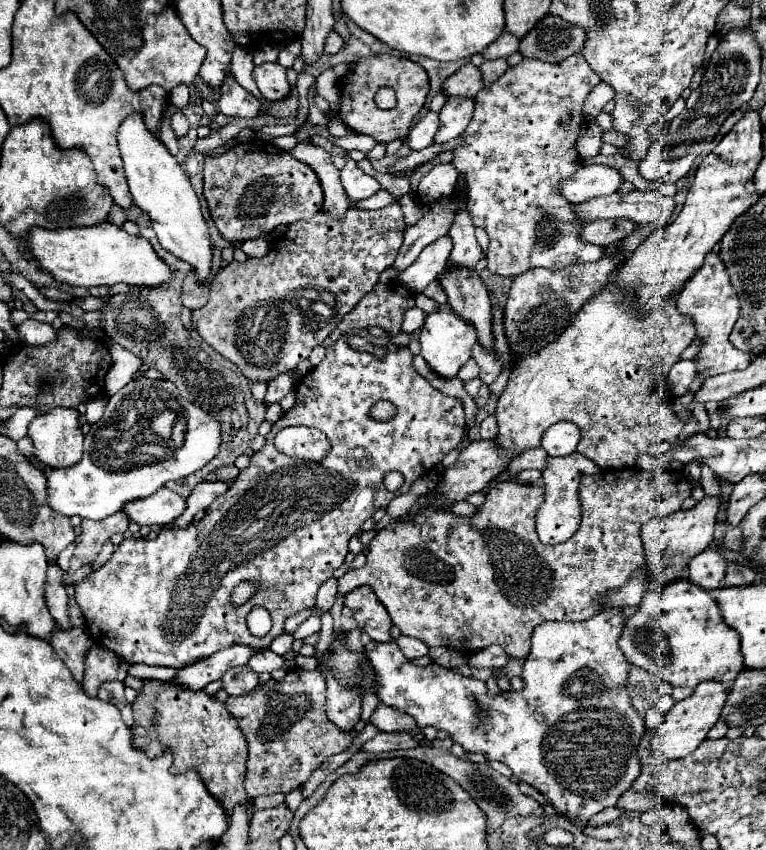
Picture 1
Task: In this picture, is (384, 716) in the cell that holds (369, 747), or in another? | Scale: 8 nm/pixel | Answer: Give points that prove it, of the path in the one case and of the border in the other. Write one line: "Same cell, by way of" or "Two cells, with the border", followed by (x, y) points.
Two cells, with the border (380, 732), (405, 732), (411, 734), (417, 741), (419, 741), (420, 746)

